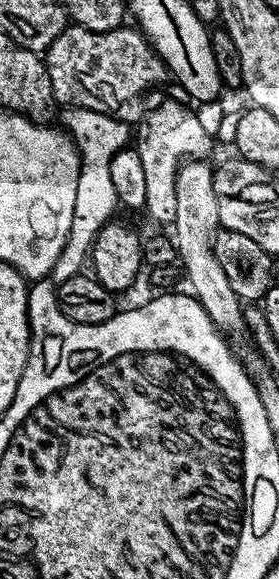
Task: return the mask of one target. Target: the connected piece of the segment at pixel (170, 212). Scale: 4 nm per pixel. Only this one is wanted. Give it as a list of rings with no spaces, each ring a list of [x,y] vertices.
[[[165,99],[153,107],[153,111],[145,113],[142,121],[138,122],[137,140],[133,148],[138,151],[141,168],[145,170],[145,213],[159,224],[156,226],[170,226],[177,215],[179,166],[192,159],[206,158],[203,156],[210,151],[211,143],[213,137],[201,127],[196,110],[181,101]]]

